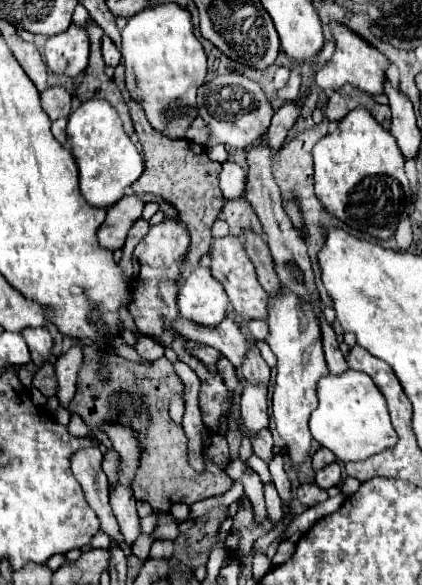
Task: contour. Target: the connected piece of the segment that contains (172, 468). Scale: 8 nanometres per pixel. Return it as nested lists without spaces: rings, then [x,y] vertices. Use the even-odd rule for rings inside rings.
[[[86,346],[84,364],[76,384],[76,396],[68,406],[70,412],[82,416],[94,436],[100,436],[102,424],[122,424],[134,430],[142,452],[130,488],[136,500],[148,502],[156,512],[170,512],[170,506],[174,502],[184,502],[190,506],[198,500],[204,500],[206,496],[226,494],[234,484],[234,480],[206,456],[204,472],[196,472],[190,466],[188,438],[184,434],[184,428],[182,424],[176,424],[168,414],[168,404],[176,394],[184,396],[184,384],[176,376],[170,360],[160,358],[150,366],[144,366]],[[102,372],[106,374],[106,378],[98,376]]]

